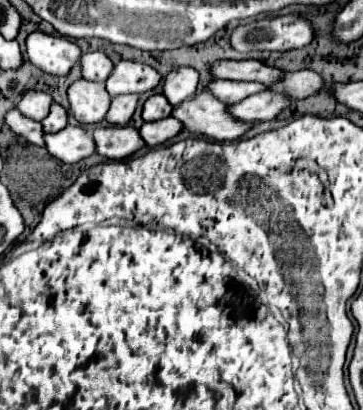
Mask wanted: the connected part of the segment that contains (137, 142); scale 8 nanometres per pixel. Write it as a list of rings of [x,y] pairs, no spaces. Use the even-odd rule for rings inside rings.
[[[99,126],[93,132],[93,140],[95,152],[111,160],[121,160],[145,146],[139,130],[133,126]]]

